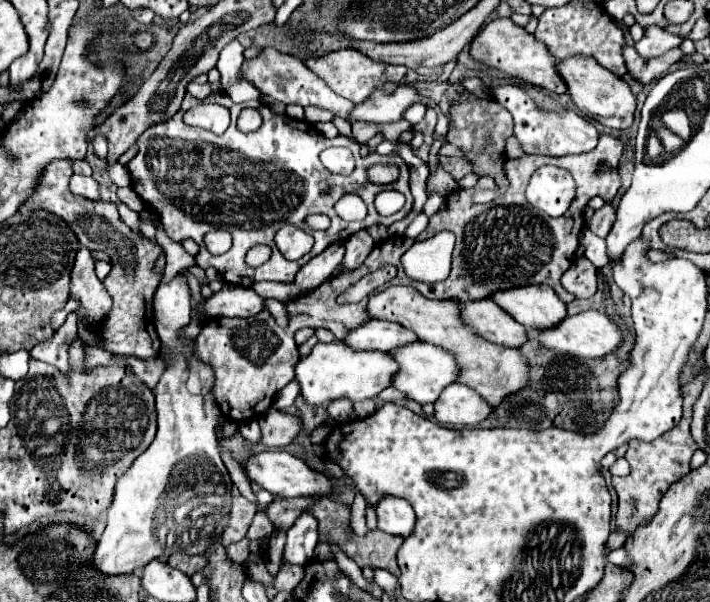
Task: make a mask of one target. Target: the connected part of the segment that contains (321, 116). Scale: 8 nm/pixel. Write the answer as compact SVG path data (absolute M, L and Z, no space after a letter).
M307 107L305 109L305 119L309 123L319 123L319 121L331 121L331 113L329 111L323 111L323 109L317 109L317 107Z

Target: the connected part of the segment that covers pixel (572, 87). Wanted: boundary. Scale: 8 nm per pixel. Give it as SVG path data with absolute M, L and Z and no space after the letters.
M583 57L563 59L557 61L557 71L567 85L569 97L583 115L589 115L591 119L599 121L609 129L627 129L633 123L635 105L637 105L635 95L621 77L607 71L603 65L595 63L595 59L583 59Z

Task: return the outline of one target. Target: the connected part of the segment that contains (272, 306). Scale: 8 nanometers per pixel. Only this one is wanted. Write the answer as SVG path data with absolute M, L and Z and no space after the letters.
M267 299L267 301L265 301L265 307L267 307L267 311L277 319L277 323L279 323L281 327L287 325L287 311L285 311L285 305L283 305L281 301L277 301L277 299Z

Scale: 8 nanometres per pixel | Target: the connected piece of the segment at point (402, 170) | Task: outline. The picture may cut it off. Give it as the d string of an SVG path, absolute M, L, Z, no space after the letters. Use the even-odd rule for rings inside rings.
M185 93L183 105L177 115L165 123L151 127L151 135L141 135L135 143L139 151L127 163L131 181L139 181L139 197L145 201L147 209L151 209L159 217L165 233L173 241L183 241L185 237L191 237L201 247L199 255L195 257L195 263L199 267L215 267L221 273L223 281L243 287L249 287L257 281L291 283L295 279L295 273L309 259L323 253L331 243L345 243L355 231L367 229L373 223L383 223L389 227L411 211L413 195L409 191L409 169L401 157L381 157L375 151L367 157L361 157L361 145L353 139L343 139L341 135L335 139L327 139L307 121L299 121L289 115L277 115L263 101L247 101L237 105L227 95L223 99L223 105L231 109L231 125L223 135L215 135L201 127L191 127L183 121L185 111L201 103L193 95ZM243 107L255 107L263 117L263 125L255 133L241 133L237 129L237 115ZM335 145L345 145L353 151L357 165L351 175L337 175L321 165L319 153ZM383 161L395 163L399 167L399 179L395 183L375 185L367 179L367 169L373 163ZM325 189L331 189L331 193L323 195ZM383 189L399 189L407 197L405 207L395 215L381 217L373 205L375 195ZM347 193L359 193L363 197L369 209L363 221L347 223L335 213L335 203ZM289 213L291 225L299 229L305 227L303 219L309 213L327 213L331 217L331 227L327 231L311 233L315 237L315 245L303 257L305 261L287 261L273 241L275 231L289 223ZM215 229L225 229L233 235L233 247L219 257L213 257L203 245L203 235ZM259 243L269 245L273 249L273 255L261 267L249 267L245 263L245 253L249 251L249 247Z

